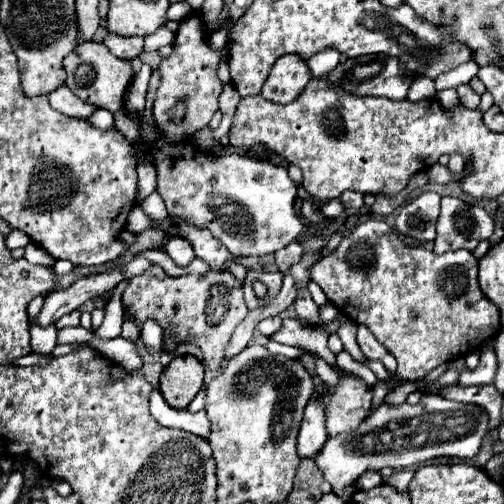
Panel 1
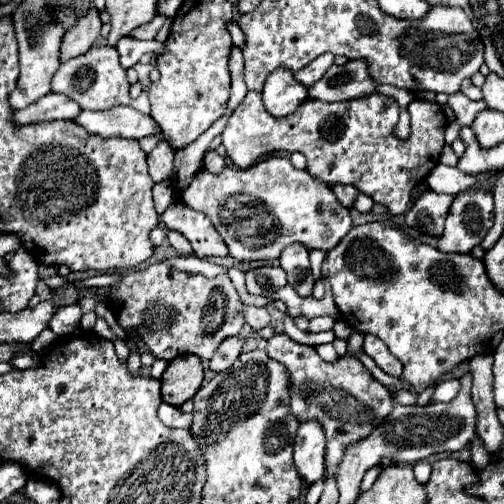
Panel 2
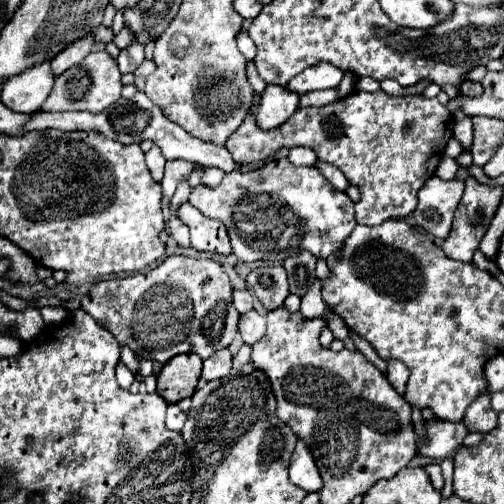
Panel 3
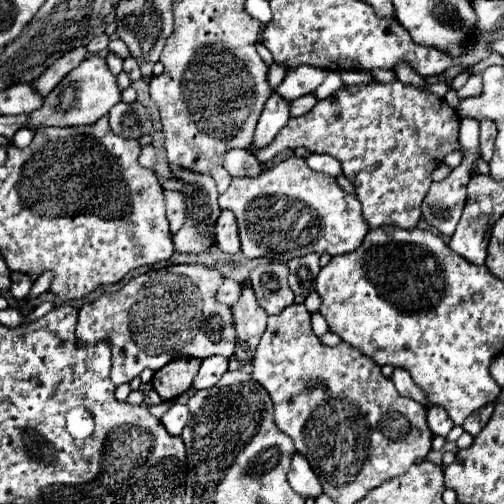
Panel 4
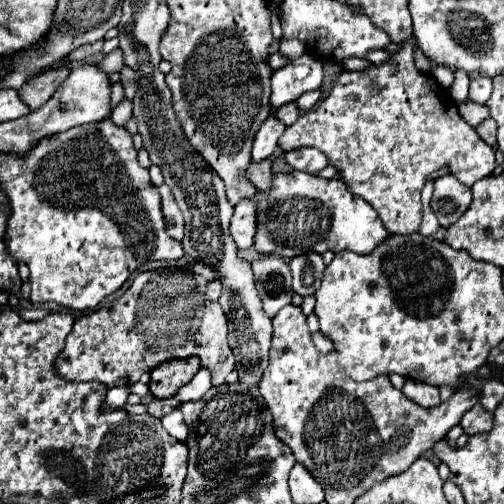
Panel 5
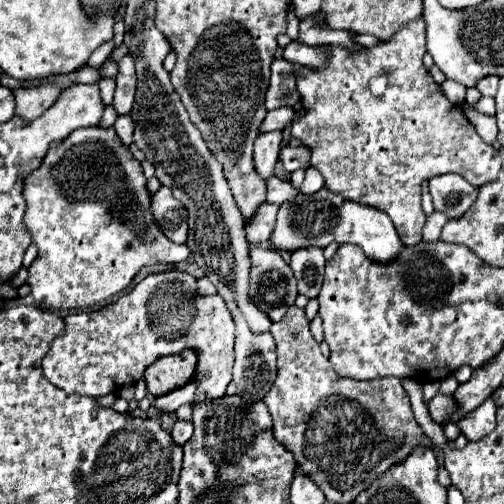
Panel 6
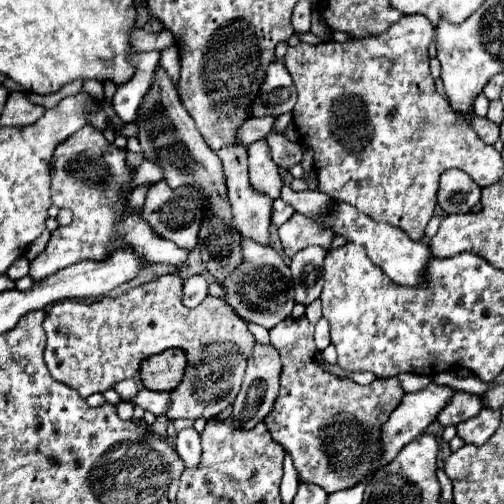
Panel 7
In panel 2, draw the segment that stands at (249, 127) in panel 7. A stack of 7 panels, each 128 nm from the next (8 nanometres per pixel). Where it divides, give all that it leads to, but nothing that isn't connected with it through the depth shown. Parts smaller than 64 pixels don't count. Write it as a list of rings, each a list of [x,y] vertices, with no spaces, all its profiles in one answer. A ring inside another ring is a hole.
[[[348,60],[344,66],[330,66],[328,72],[308,88],[308,96],[316,100],[354,100],[378,92],[378,82],[368,76],[364,60]]]

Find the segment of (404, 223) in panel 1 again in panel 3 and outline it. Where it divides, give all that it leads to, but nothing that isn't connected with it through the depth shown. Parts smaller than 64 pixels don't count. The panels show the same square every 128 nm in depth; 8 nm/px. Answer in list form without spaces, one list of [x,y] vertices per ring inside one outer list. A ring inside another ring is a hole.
[[[426,180],[424,188],[418,192],[418,208],[414,210],[416,224],[436,238],[446,238],[462,192],[464,182],[460,180]]]

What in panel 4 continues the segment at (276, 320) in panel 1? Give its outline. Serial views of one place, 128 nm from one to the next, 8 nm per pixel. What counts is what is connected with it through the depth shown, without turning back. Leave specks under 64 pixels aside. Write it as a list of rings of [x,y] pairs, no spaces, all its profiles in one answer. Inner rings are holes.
[[[226,280],[220,288],[218,288],[218,294],[216,294],[216,300],[222,302],[222,304],[236,304],[236,300],[240,298],[240,284],[234,282],[234,280]]]

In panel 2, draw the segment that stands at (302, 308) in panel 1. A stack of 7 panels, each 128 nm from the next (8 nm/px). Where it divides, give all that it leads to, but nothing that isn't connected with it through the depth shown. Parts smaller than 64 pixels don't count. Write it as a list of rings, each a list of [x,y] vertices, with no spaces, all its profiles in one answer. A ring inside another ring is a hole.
[[[290,244],[280,254],[280,266],[288,274],[288,284],[296,290],[298,296],[308,298],[312,296],[314,278],[310,272],[308,250],[302,244]]]

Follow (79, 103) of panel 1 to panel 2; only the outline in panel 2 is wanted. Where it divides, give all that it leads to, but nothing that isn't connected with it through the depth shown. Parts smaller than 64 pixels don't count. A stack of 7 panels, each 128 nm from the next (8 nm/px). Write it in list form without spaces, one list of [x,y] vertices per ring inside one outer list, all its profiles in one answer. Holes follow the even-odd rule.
[[[50,92],[40,98],[36,104],[16,110],[14,122],[16,124],[30,124],[30,122],[44,122],[44,120],[74,120],[82,108],[68,96]]]

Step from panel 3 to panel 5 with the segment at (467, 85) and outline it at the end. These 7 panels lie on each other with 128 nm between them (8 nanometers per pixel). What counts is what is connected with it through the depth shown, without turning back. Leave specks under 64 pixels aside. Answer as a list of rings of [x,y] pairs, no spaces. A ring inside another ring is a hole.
[[[492,78],[470,80],[470,90],[468,90],[468,100],[470,102],[484,104],[490,94],[492,94]]]

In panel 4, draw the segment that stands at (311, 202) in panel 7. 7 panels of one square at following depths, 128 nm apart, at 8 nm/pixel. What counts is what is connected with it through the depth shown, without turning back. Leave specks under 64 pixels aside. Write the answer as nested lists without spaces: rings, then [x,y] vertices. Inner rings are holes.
[[[246,150],[226,152],[224,168],[230,172],[230,176],[258,176],[262,172],[262,164]]]

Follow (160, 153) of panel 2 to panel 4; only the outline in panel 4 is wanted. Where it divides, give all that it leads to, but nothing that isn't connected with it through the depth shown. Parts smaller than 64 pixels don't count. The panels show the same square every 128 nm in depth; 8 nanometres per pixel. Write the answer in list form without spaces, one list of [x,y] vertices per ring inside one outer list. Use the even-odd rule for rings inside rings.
[[[154,146],[142,148],[140,164],[142,164],[144,168],[148,168],[148,170],[154,170],[154,166],[156,166],[156,148],[154,148]]]

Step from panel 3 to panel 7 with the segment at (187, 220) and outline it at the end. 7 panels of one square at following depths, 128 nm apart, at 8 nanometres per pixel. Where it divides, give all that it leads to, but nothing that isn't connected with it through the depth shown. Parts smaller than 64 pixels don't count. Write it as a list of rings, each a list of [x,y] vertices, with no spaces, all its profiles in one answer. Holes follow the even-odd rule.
[[[274,200],[274,206],[272,206],[272,226],[282,226],[292,214],[294,214],[294,208],[290,204],[284,204],[282,200]]]

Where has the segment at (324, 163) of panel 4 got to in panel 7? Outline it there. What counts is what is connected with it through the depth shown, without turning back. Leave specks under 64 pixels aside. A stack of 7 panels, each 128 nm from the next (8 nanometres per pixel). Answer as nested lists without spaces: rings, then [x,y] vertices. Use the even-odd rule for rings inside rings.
[[[276,132],[268,134],[268,136],[266,136],[266,142],[268,142],[270,150],[272,150],[272,158],[274,158],[274,162],[276,162],[280,168],[290,170],[294,164],[300,162],[300,158],[302,158],[300,144],[290,142],[288,138],[284,138],[284,136],[276,134]]]

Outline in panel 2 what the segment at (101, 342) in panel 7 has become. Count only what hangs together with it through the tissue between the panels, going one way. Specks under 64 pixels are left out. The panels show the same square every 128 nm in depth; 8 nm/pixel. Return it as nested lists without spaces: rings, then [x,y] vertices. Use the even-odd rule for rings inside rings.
[[[152,264],[148,268],[128,272],[122,282],[114,286],[114,294],[108,300],[108,306],[126,332],[144,340],[144,346],[148,346],[156,358],[164,358],[168,362],[180,354],[196,354],[202,360],[210,360],[220,342],[232,334],[238,334],[244,326],[244,304],[240,302],[240,296],[226,274],[204,278],[202,274],[192,276],[186,272],[174,272],[164,264]],[[164,308],[170,312],[168,322],[164,322]]]

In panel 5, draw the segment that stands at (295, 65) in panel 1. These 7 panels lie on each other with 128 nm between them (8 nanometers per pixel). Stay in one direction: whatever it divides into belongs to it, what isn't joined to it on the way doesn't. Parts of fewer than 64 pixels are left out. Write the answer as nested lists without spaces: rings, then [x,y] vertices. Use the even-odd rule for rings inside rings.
[[[274,108],[268,116],[268,120],[264,120],[264,124],[260,126],[260,130],[256,132],[254,138],[254,148],[252,148],[252,160],[264,160],[268,158],[276,146],[278,146],[278,138],[284,134],[286,126],[280,124],[280,120],[276,120]]]

